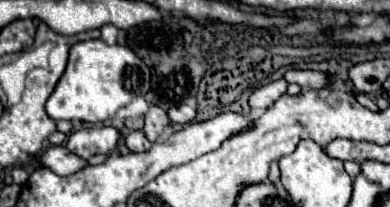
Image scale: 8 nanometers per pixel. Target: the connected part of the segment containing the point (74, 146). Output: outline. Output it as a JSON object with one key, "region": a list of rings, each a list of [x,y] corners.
{"region":[[[89,127],[73,131],[67,139],[67,149],[81,159],[91,155],[117,155],[123,145],[123,135],[115,127]]]}

